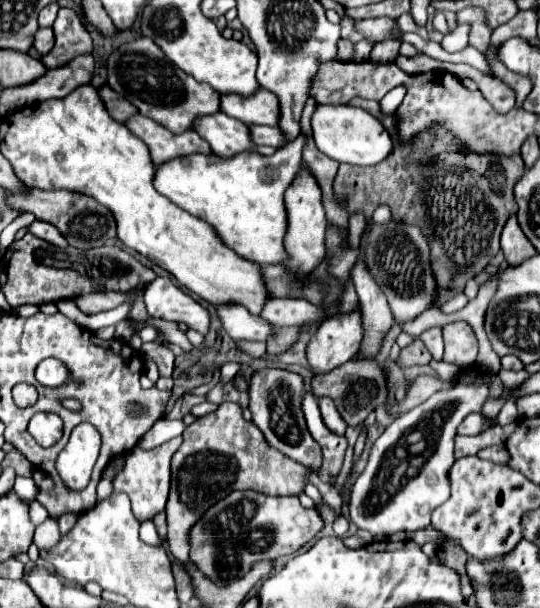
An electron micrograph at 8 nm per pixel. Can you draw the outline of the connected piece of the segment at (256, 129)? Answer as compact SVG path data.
M248 126L252 136L254 136L254 144L268 144L274 148L280 148L284 144L284 134L280 132L280 128L272 128L272 126Z

